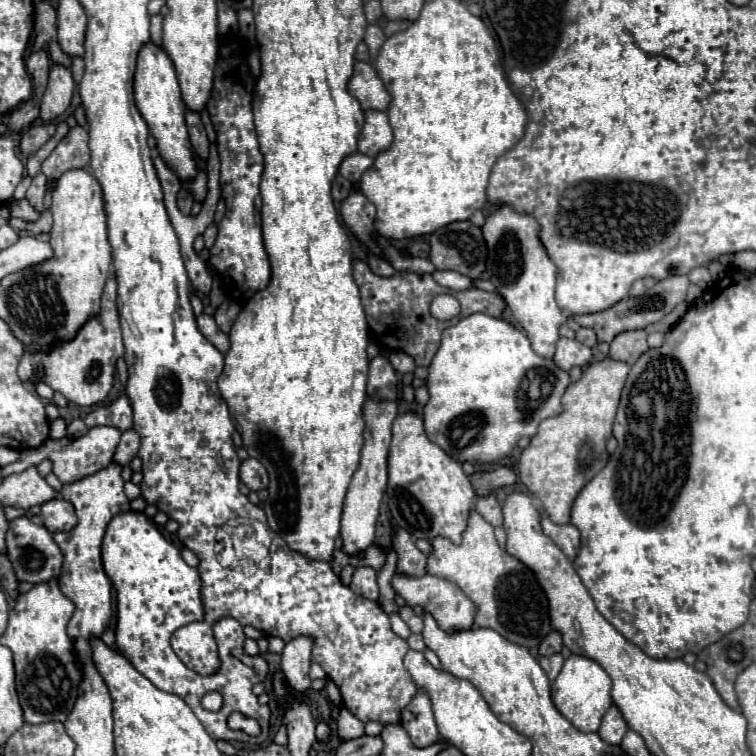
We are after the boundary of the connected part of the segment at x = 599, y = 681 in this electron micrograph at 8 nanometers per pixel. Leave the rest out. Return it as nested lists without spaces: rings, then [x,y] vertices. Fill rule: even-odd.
[[[571,654],[559,676],[551,684],[551,698],[557,710],[581,732],[597,732],[603,714],[609,710],[611,702],[611,678],[609,674],[591,658]]]

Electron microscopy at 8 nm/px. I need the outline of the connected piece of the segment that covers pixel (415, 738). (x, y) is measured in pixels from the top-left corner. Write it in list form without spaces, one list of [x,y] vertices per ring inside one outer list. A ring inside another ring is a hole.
[[[419,690],[413,702],[403,710],[403,728],[407,730],[411,742],[417,748],[425,748],[439,742],[431,700],[425,690]]]

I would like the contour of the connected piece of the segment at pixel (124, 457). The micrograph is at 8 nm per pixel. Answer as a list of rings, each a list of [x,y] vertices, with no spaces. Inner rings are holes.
[[[127,430],[121,436],[121,442],[115,450],[113,462],[117,462],[119,466],[127,466],[137,456],[137,450],[139,450],[139,434],[135,430]]]

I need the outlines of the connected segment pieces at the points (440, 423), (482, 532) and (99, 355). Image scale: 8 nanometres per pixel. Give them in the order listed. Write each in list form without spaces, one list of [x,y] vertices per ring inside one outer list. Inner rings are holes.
[[[471,314],[463,320],[459,320],[455,326],[449,326],[443,332],[441,346],[429,366],[429,378],[427,378],[429,402],[423,408],[425,434],[431,442],[441,446],[459,464],[463,464],[463,462],[471,462],[471,464],[499,462],[511,454],[511,450],[517,446],[517,442],[523,436],[533,436],[543,418],[557,416],[561,412],[561,396],[567,386],[569,386],[569,374],[561,372],[553,364],[553,360],[537,356],[531,350],[529,338],[521,330],[513,328],[507,320],[497,320],[487,314]],[[539,366],[545,366],[555,374],[557,386],[553,388],[549,398],[537,410],[523,412],[517,406],[517,388],[519,388],[521,380],[525,378],[525,372],[529,368],[539,368]]]
[[[475,510],[463,532],[463,542],[455,546],[447,538],[433,538],[433,554],[427,560],[427,572],[457,584],[475,604],[475,620],[471,628],[491,628],[513,644],[537,650],[545,634],[551,632],[547,598],[537,584],[533,572],[517,558],[503,552],[493,536],[493,526]]]
[[[111,278],[105,284],[103,298],[101,298],[101,314],[89,318],[89,322],[79,330],[73,342],[61,342],[51,352],[41,352],[37,348],[35,354],[25,350],[25,356],[19,364],[19,376],[23,380],[35,382],[33,366],[41,364],[45,368],[43,382],[47,382],[55,392],[61,392],[69,402],[77,406],[93,406],[107,398],[113,388],[115,376],[115,362],[123,356],[123,342],[121,342],[121,326],[119,326],[119,312],[117,312],[117,282]]]

